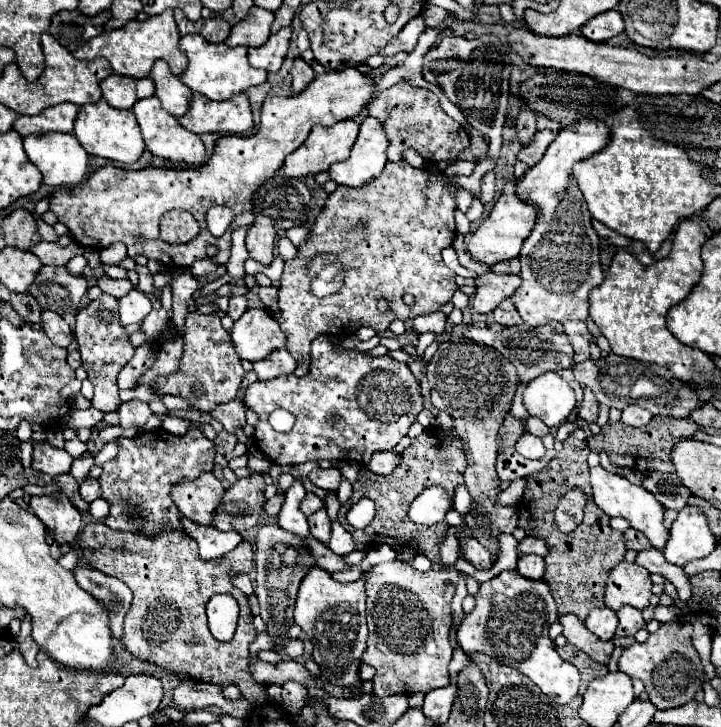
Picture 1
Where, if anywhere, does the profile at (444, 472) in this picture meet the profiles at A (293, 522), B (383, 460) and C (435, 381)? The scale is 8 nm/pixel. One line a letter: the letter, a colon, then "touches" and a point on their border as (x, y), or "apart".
A: apart
B: touches (385, 474)
C: touches (463, 453)

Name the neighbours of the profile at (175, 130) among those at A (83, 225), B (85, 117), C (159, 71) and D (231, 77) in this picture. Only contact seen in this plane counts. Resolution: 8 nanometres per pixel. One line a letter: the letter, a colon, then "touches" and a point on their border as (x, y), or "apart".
A: touches (200, 165)
B: touches (139, 128)
C: touches (164, 107)
D: apart

